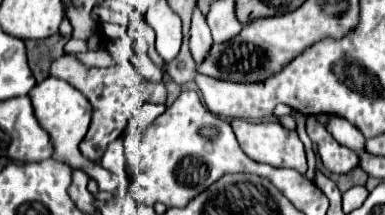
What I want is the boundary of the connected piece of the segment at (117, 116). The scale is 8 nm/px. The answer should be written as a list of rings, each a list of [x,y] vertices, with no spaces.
[[[62,55],[52,61],[48,73],[52,77],[68,81],[72,87],[76,87],[92,105],[92,127],[88,129],[84,141],[80,143],[80,151],[86,159],[98,161],[108,143],[118,139],[128,123],[128,119],[134,115],[140,103],[166,103],[166,87],[164,83],[150,83],[138,77],[134,69],[122,69],[122,65],[112,67],[86,67],[72,55]]]

